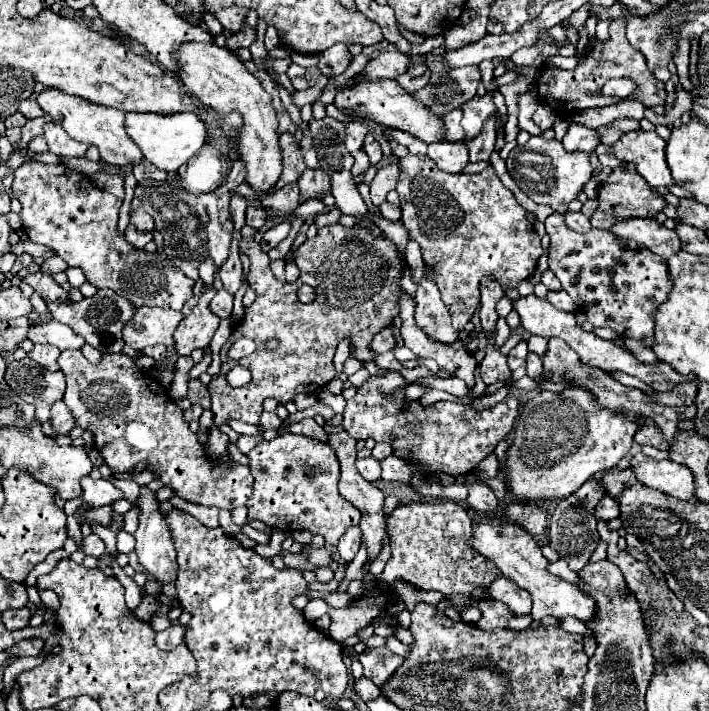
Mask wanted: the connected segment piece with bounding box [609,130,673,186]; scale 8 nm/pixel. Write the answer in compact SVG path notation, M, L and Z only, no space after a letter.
M627 132L623 134L609 150L617 160L631 162L637 166L637 172L651 186L671 186L673 178L665 160L667 142L657 136L657 132Z

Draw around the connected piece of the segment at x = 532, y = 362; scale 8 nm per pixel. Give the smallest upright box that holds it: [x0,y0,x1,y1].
[526,352,543,380]

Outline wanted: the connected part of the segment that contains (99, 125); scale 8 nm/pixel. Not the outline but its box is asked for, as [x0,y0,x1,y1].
[37,88,143,166]

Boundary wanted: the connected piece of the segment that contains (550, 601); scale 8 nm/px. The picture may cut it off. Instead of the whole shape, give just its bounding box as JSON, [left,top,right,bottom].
[469,524,593,624]

